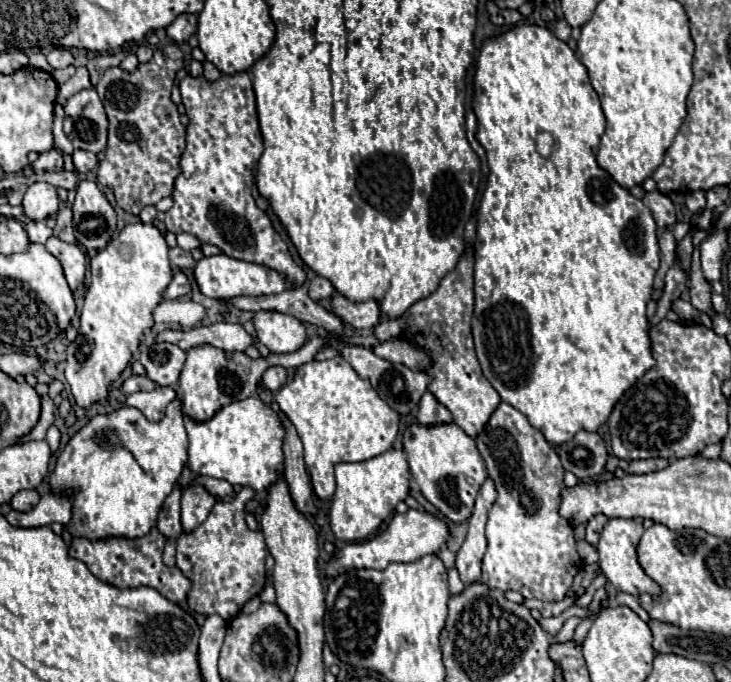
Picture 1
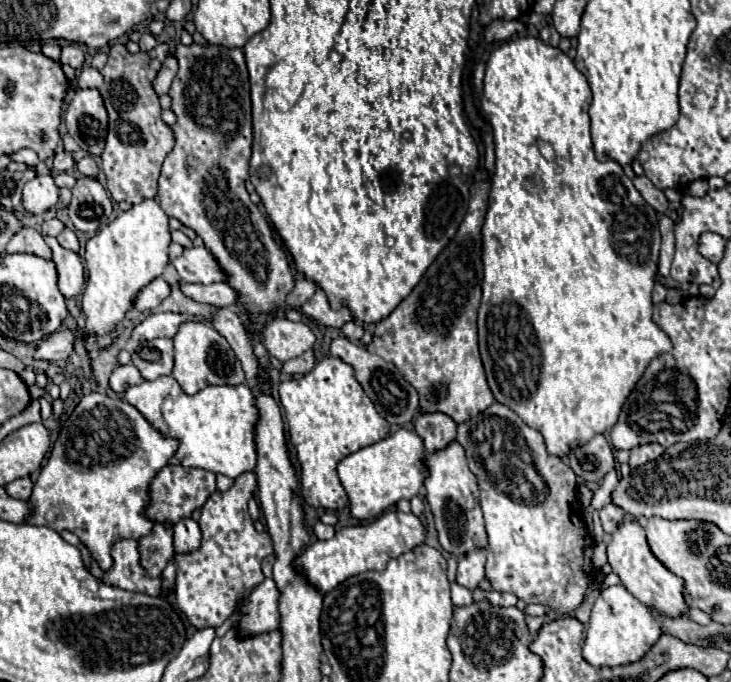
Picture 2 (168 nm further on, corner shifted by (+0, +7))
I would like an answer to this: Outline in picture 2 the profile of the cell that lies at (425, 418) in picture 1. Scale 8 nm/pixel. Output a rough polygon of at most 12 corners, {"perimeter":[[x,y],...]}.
{"perimeter":[[419,414],[415,432],[427,454],[447,448],[457,424],[445,414]]}

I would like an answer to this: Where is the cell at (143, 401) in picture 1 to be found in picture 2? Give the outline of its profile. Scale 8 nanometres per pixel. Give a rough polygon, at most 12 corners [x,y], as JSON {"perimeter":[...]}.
{"perimeter":[[173,376],[125,400],[177,438],[181,466],[237,478],[255,468],[245,384],[187,396]]}

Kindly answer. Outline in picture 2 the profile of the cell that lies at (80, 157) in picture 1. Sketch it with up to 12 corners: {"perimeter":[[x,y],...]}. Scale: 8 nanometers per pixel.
{"perimeter":[[83,156],[77,170],[87,178],[97,178],[99,168],[93,156]]}

